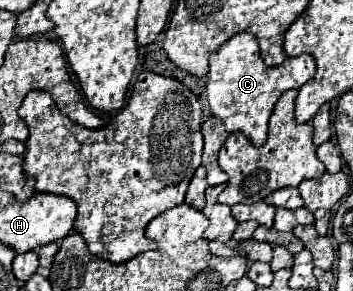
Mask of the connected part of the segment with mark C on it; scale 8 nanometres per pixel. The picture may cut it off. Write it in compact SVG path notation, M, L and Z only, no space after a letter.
M237 34L227 40L209 60L207 98L215 118L219 118L229 132L243 132L253 146L263 146L267 140L267 124L273 108L283 92L299 90L311 76L315 76L315 60L311 54L287 58L281 66L269 68L259 52L259 44L249 34Z

